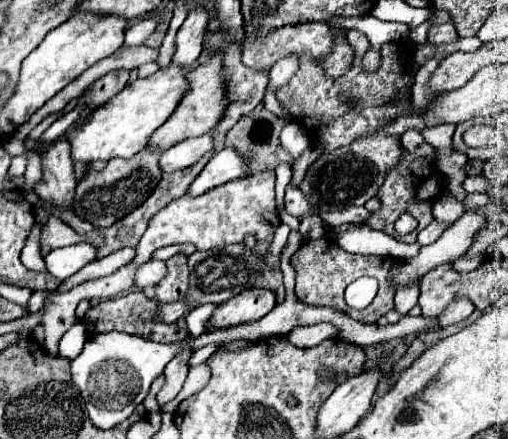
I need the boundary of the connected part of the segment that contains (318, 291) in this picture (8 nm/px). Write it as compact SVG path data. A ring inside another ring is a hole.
M306 242L300 246L300 250L292 256L292 266L296 270L296 296L300 302L308 306L330 306L338 312L344 312L348 316L354 316L354 320L360 322L376 322L380 316L390 312L394 308L394 290L390 286L390 270L396 264L396 258L374 258L374 256L354 256L346 254L338 244L334 242ZM360 276L374 276L380 282L378 294L372 304L364 310L352 310L344 302L344 290L350 282L354 282Z

